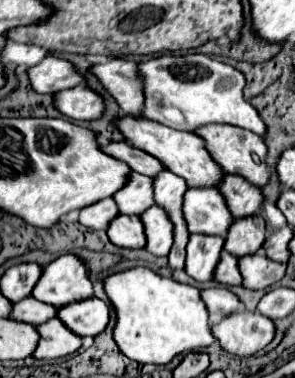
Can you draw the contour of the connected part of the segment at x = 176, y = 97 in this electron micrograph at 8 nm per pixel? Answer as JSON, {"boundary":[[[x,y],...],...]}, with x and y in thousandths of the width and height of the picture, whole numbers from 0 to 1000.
{"boundary":[[[685,140],[637,146],[549,146],[475,167],[488,198],[488,304],[563,336],[603,347],[664,347],[692,331],[766,325],[841,341],[881,362],[902,362],[902,325],[881,299],[827,262],[827,198],[732,156]]]}

